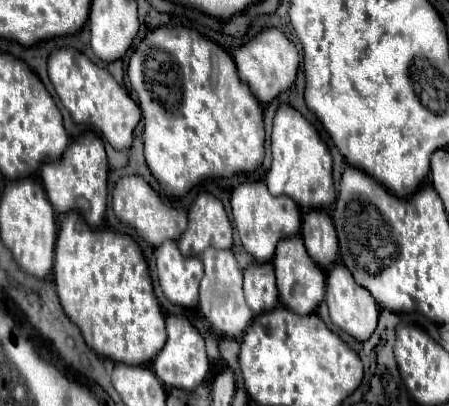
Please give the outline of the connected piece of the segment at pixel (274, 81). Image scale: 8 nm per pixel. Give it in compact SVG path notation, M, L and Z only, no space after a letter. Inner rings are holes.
M263 29L257 37L253 37L249 43L239 47L233 53L233 59L235 59L241 81L249 85L251 93L261 103L273 101L281 91L293 87L293 83L297 79L299 53L297 53L295 45L279 29Z

